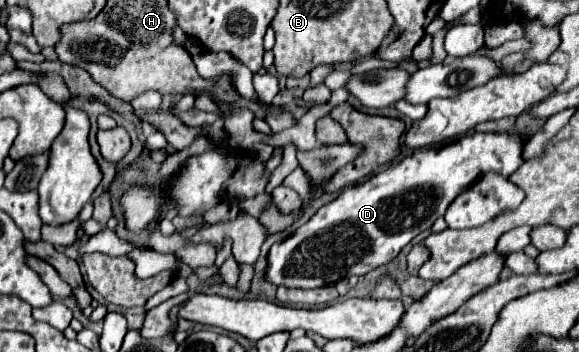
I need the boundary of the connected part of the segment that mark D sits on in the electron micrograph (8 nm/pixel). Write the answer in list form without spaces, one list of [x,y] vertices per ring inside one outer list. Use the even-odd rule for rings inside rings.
[[[468,133],[440,147],[416,149],[398,165],[380,171],[362,187],[346,187],[328,205],[296,229],[290,237],[274,243],[264,269],[264,281],[284,287],[314,289],[334,285],[352,275],[366,275],[392,261],[404,245],[432,227],[460,191],[470,187],[486,171],[512,175],[522,165],[522,141],[514,135]]]

